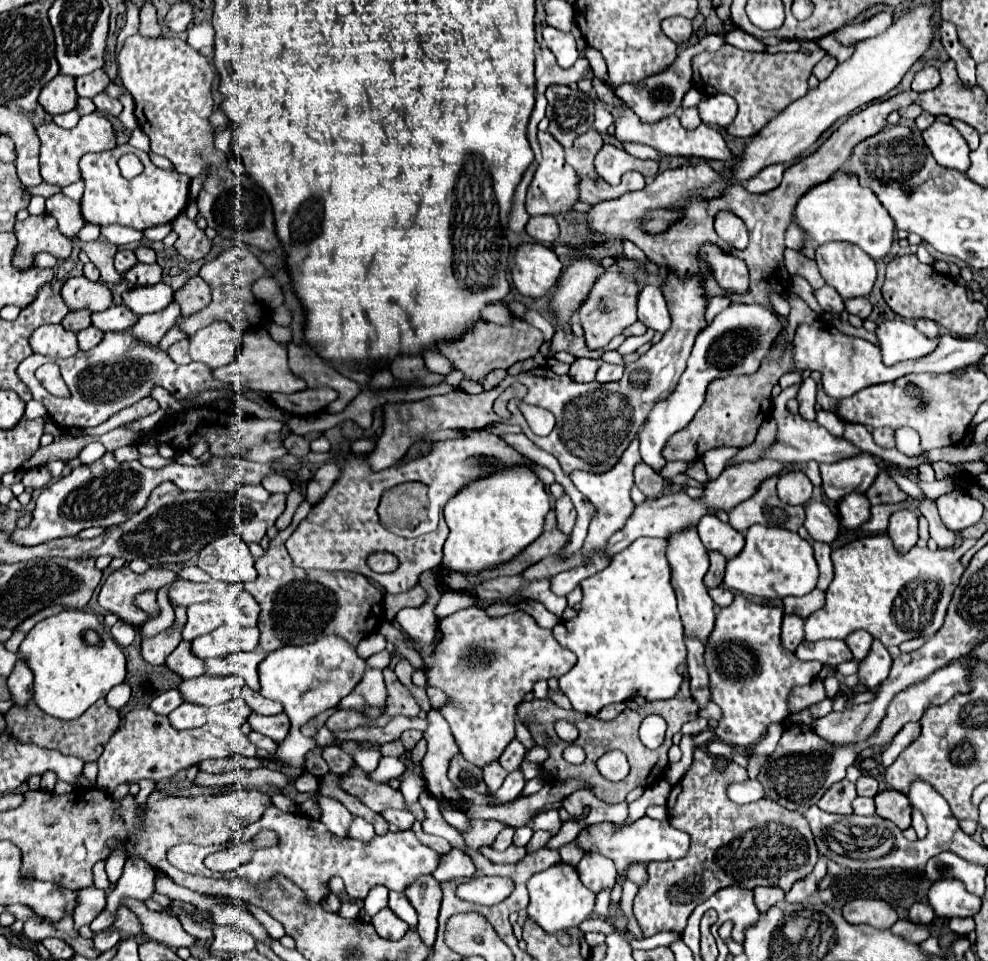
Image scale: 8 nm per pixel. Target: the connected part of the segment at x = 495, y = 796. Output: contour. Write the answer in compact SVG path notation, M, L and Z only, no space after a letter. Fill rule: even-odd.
M521 770L511 772L511 774L505 778L503 786L501 786L497 792L491 792L491 794L489 794L489 798L491 798L489 804L509 804L509 802L517 800L517 798L521 796L521 792L523 792L523 786L525 786L525 780L523 780Z

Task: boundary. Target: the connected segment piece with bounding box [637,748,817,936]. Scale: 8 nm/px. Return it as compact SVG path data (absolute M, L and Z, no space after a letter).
M697 748L693 766L687 774L677 782L669 794L667 808L669 808L669 824L681 828L691 836L691 846L685 858L673 862L651 862L647 866L649 880L639 886L637 892L637 922L643 936L653 936L661 930L671 930L681 934L687 918L693 910L713 896L719 888L739 884L741 888L755 888L755 886L781 886L785 892L803 876L807 876L817 862L817 848L811 836L811 828L801 812L787 812L775 802L757 800L751 804L731 804L727 800L727 784L747 780L747 770L735 762L731 762L725 770L715 768L717 758L707 756L705 750Z

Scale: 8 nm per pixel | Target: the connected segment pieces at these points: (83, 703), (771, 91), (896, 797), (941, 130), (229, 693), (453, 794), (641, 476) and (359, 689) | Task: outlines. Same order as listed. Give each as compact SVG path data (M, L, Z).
M65 610L39 622L19 646L19 654L35 672L35 702L43 712L61 720L79 718L127 674L123 650L99 618L85 610Z
M723 44L723 50L701 52L693 58L693 86L701 94L729 94L737 100L735 120L725 128L727 134L737 138L755 136L769 120L783 108L807 94L807 78L811 68L823 58L823 50L813 52L743 52L735 46Z
M885 790L875 796L875 810L881 818L891 820L901 830L907 830L911 826L911 804L909 800L895 790Z
M935 122L923 130L923 138L943 168L955 168L959 172L965 172L969 168L971 150L953 124Z
M199 676L183 680L179 690L185 702L195 702L201 706L217 706L239 694L243 680L239 676Z
M431 710L427 714L427 728L423 738L427 740L427 754L423 758L423 778L427 782L427 790L437 798L439 804L459 808L461 796L447 778L451 756L455 756L459 748L439 710Z
M639 462L633 470L635 474L635 484L637 488L645 494L645 496L659 496L663 492L663 486L665 486L665 480L653 472L651 466L647 466L645 462Z
M367 668L361 682L355 686L355 690L341 700L341 708L347 710L365 710L371 718L377 718L383 708L385 700L385 682L383 682L383 672L375 668Z

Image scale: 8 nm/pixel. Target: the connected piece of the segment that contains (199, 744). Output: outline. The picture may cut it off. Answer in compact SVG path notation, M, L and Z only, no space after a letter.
M135 708L125 714L121 728L105 744L105 752L99 758L97 788L113 792L123 782L139 782L141 778L161 780L171 778L177 770L185 770L207 758L225 758L233 754L255 756L257 748L249 742L241 728L219 728L205 724L193 730L177 730L171 726L167 716L155 714L151 708Z

